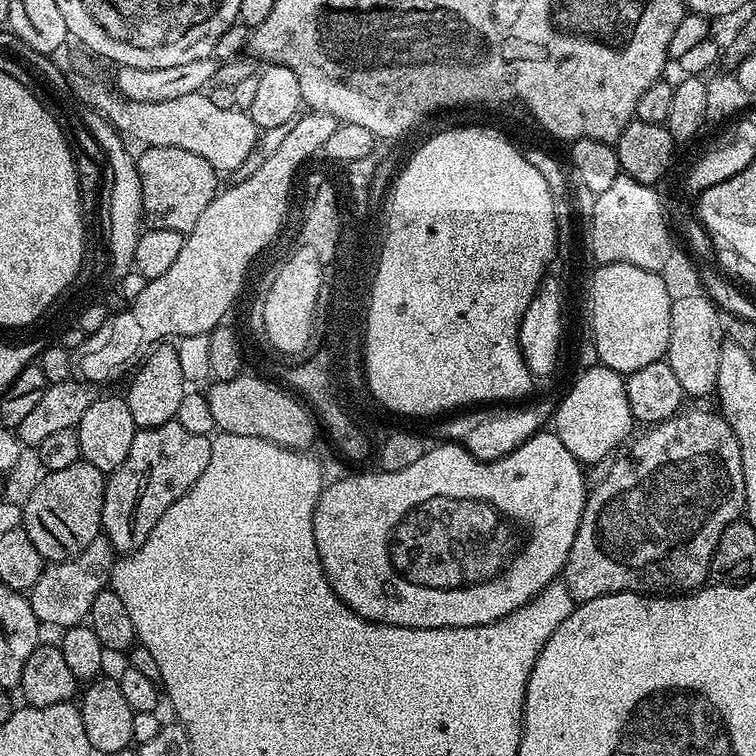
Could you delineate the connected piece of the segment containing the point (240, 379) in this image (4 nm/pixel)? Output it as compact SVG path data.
M241 374L232 380L216 380L213 388L207 389L206 395L216 428L220 432L269 440L280 448L311 449L312 439L316 436L316 428L312 425L313 413L303 404L304 409L278 385L260 376L248 375Z

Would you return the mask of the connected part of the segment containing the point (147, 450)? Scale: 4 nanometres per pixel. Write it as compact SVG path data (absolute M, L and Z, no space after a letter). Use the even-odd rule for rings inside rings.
M178 421L162 426L142 428L130 442L126 462L107 477L102 502L103 535L120 554L137 552L146 542L150 530L158 526L158 518L178 502L202 478L202 470L210 466L211 439L202 434L190 434Z

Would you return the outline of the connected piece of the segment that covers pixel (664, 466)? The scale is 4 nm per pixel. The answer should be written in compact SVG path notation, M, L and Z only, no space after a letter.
M684 410L675 416L671 416L666 422L651 425L647 430L641 432L644 433L640 437L637 435L631 441L631 444L633 443L632 449L625 456L617 455L607 465L607 467L609 466L608 473L601 478L600 485L597 488L593 487L589 491L588 501L584 504L584 513L578 526L578 534L574 538L574 546L570 550L568 561L564 563L562 573L562 583L568 588L573 601L593 600L615 592L687 594L705 587L706 581L710 576L708 567L712 561L714 550L718 546L718 538L722 538L722 530L726 530L726 526L730 526L730 522L741 519L742 513L745 511L742 454L738 446L738 438L734 438L734 430L730 430L730 426L725 422L719 411L687 412L687 410Z

